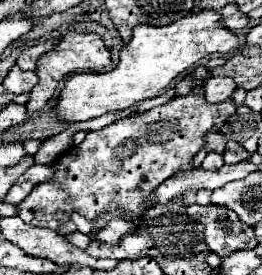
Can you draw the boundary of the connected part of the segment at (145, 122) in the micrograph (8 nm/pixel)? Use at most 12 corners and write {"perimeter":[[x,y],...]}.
{"perimeter":[[203,83],[139,117],[89,131],[17,205],[59,231],[139,205],[191,169],[233,99]]}

